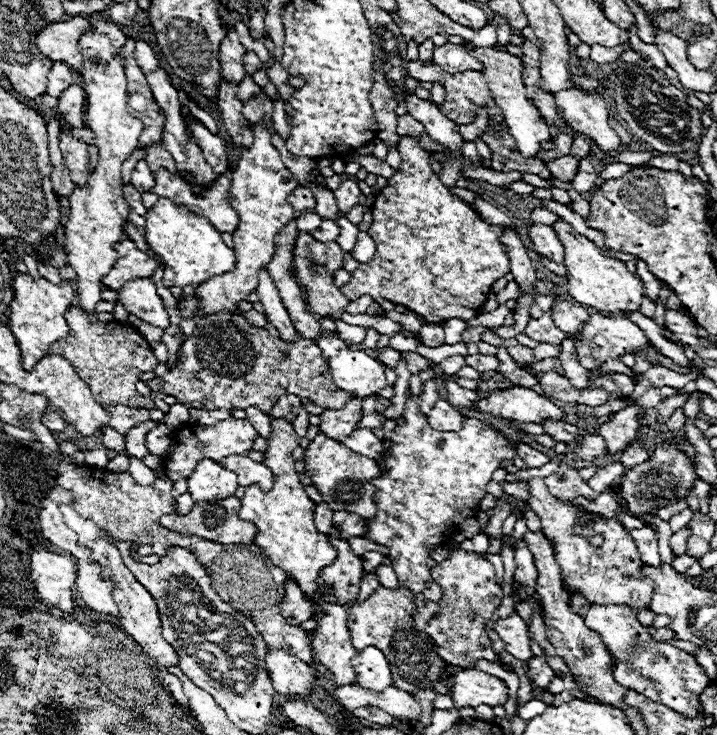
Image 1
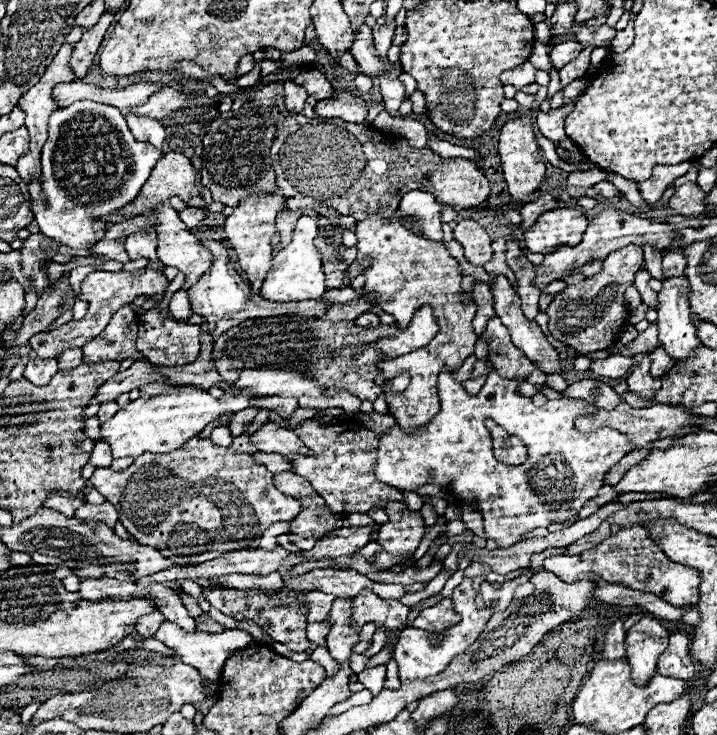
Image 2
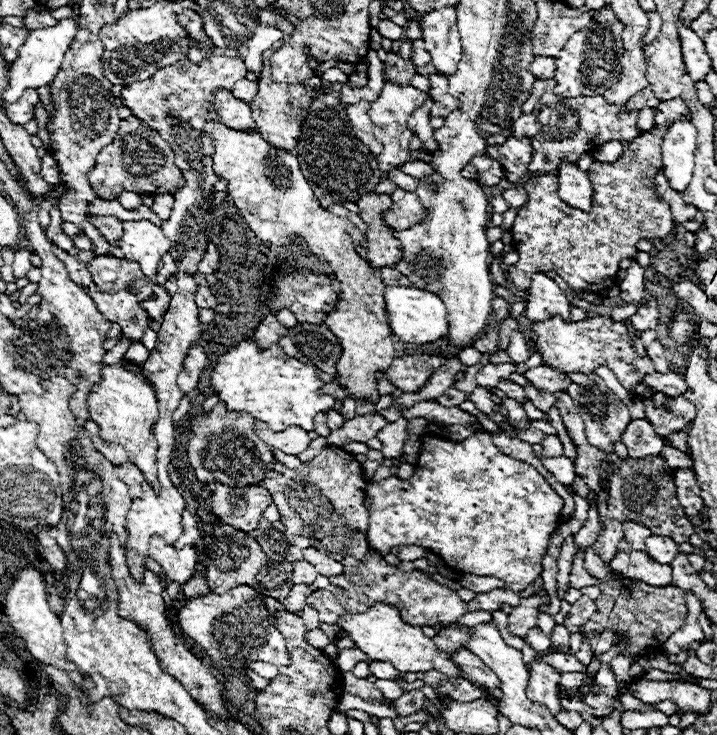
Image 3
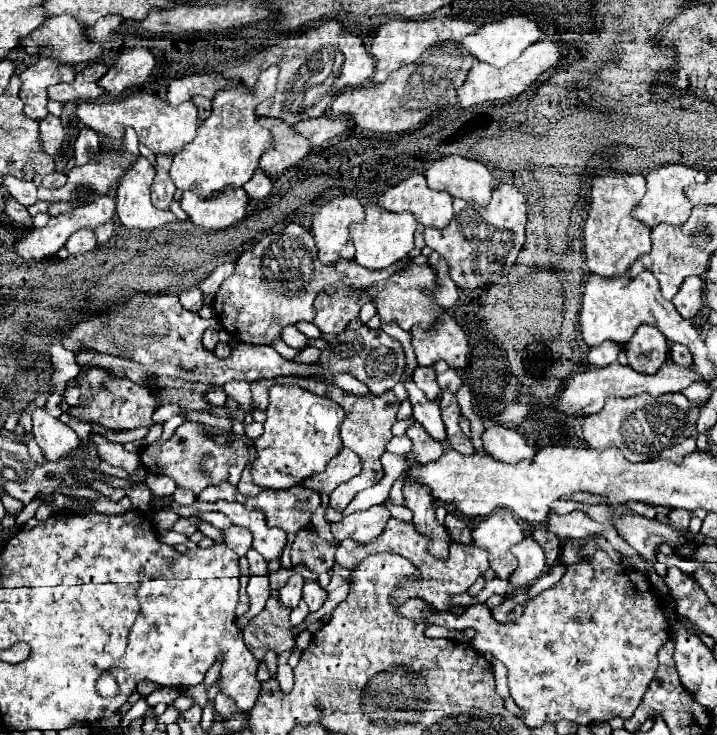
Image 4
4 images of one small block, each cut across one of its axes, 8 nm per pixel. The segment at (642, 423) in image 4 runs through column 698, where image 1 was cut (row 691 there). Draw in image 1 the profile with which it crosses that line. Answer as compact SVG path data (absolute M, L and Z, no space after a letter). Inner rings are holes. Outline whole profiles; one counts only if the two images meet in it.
M378 586L376 588L376 592L374 594L370 594L364 602L354 602L352 606L350 606L350 610L348 610L348 622L350 622L350 640L352 640L352 646L356 648L356 650L360 650L360 648L366 648L368 644L372 644L372 646L376 646L376 648L380 648L386 656L388 656L388 662L392 664L392 678L394 678L394 686L396 688L404 688L406 692L416 692L416 690L420 690L420 688L430 688L430 684L434 682L434 680L438 680L438 682L444 682L446 678L440 674L440 670L442 670L442 666L444 666L444 660L440 660L440 656L436 654L436 648L434 648L434 644L428 640L428 636L426 634L420 634L416 628L414 628L414 620L410 618L412 614L416 612L416 604L414 604L414 594L408 590L408 588L404 588L404 586L400 586L400 588L396 588L396 590L390 590L390 588L386 588L386 586Z

